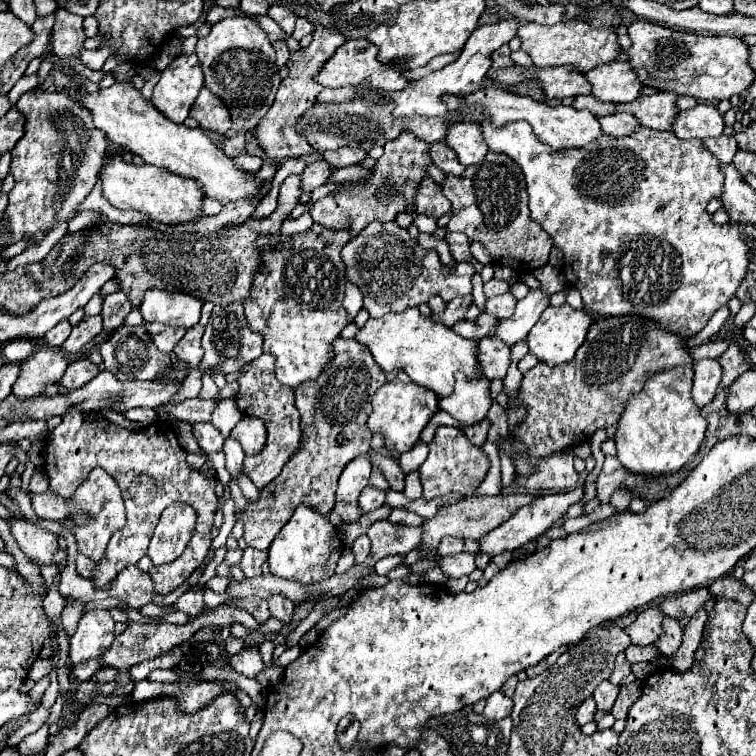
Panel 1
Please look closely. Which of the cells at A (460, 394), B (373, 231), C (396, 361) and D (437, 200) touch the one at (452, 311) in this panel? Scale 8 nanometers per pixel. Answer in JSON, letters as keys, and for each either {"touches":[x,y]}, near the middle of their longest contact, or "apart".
{"A":"apart","B":{"touches":[458,296]},"C":{"touches":[440,321]},"D":"apart"}

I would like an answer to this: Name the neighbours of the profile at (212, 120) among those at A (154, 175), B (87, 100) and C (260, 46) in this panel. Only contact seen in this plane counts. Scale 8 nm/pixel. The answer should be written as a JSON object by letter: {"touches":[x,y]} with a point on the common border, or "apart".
{"A":"apart","B":{"touches":[204,131]},"C":{"touches":[224,104]}}

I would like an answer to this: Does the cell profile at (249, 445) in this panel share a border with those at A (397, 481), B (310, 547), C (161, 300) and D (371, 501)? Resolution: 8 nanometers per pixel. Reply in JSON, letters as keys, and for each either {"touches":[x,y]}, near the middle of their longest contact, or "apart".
{"A":"apart","B":"apart","C":"apart","D":"apart"}

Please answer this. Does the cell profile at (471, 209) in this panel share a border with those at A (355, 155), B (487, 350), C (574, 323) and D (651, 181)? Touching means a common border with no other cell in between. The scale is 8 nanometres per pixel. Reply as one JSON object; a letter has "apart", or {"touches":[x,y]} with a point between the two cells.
{"A":"apart","B":"apart","C":"apart","D":{"touches":[526,192]}}

